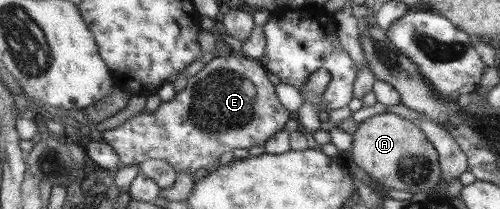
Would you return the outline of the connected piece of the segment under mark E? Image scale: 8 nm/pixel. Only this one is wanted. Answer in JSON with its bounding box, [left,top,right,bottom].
[102,52,291,179]

